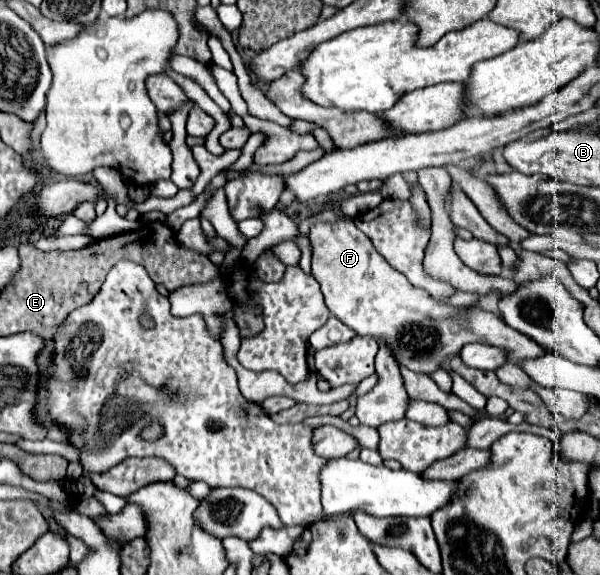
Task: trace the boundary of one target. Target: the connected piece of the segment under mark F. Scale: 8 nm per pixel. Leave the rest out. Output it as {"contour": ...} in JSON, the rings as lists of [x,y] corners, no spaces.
{"contour":[[[352,219],[340,221],[340,223],[316,223],[312,225],[308,237],[312,247],[312,275],[320,283],[328,311],[334,317],[338,317],[344,325],[350,325],[350,329],[354,329],[358,335],[374,335],[378,339],[382,337],[394,349],[396,361],[400,361],[400,365],[412,371],[432,373],[442,363],[450,361],[450,357],[456,355],[464,343],[472,343],[472,341],[480,341],[486,345],[504,349],[508,361],[514,365],[522,365],[524,361],[542,357],[546,353],[536,341],[530,341],[530,337],[526,337],[524,333],[518,333],[516,329],[510,329],[496,313],[474,309],[470,315],[462,319],[452,319],[452,313],[456,313],[456,307],[448,307],[444,305],[444,301],[434,301],[432,297],[428,297],[424,289],[414,287],[402,273],[392,269],[382,259],[382,255],[374,249],[370,239],[366,239],[364,233],[360,233],[360,229],[352,223]]]}

